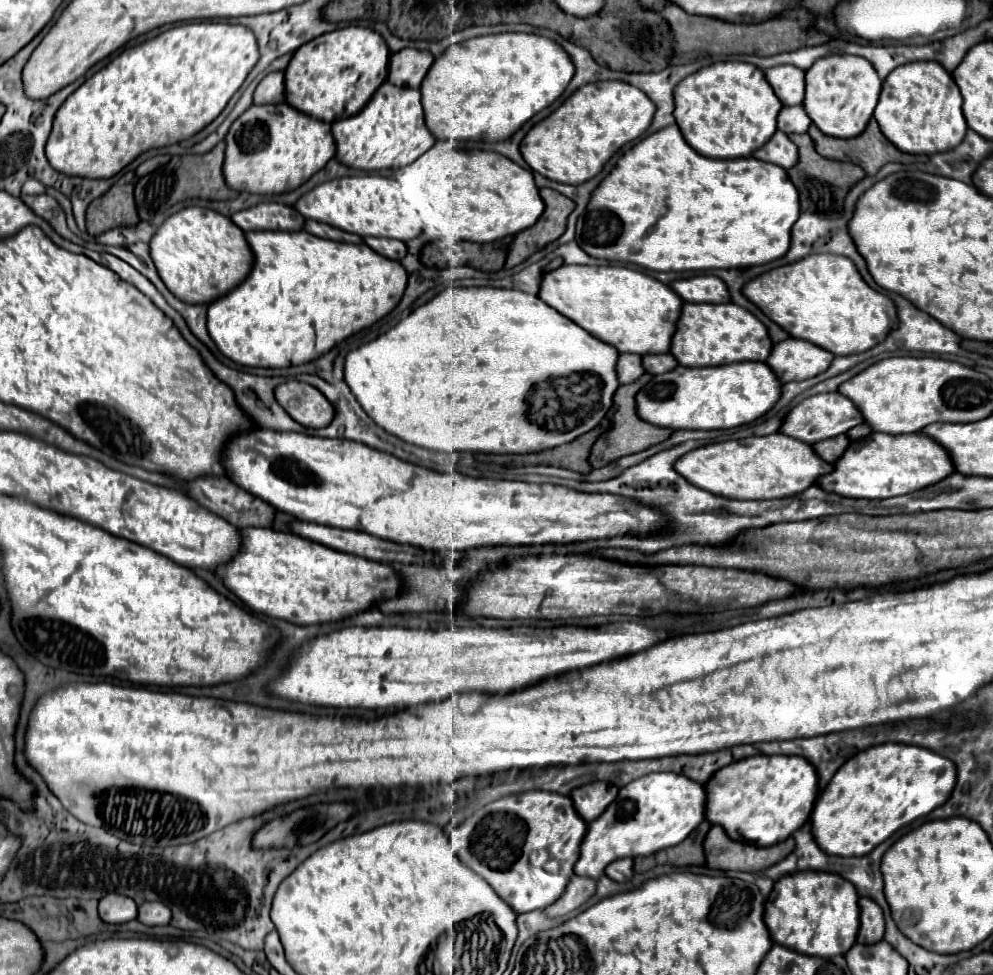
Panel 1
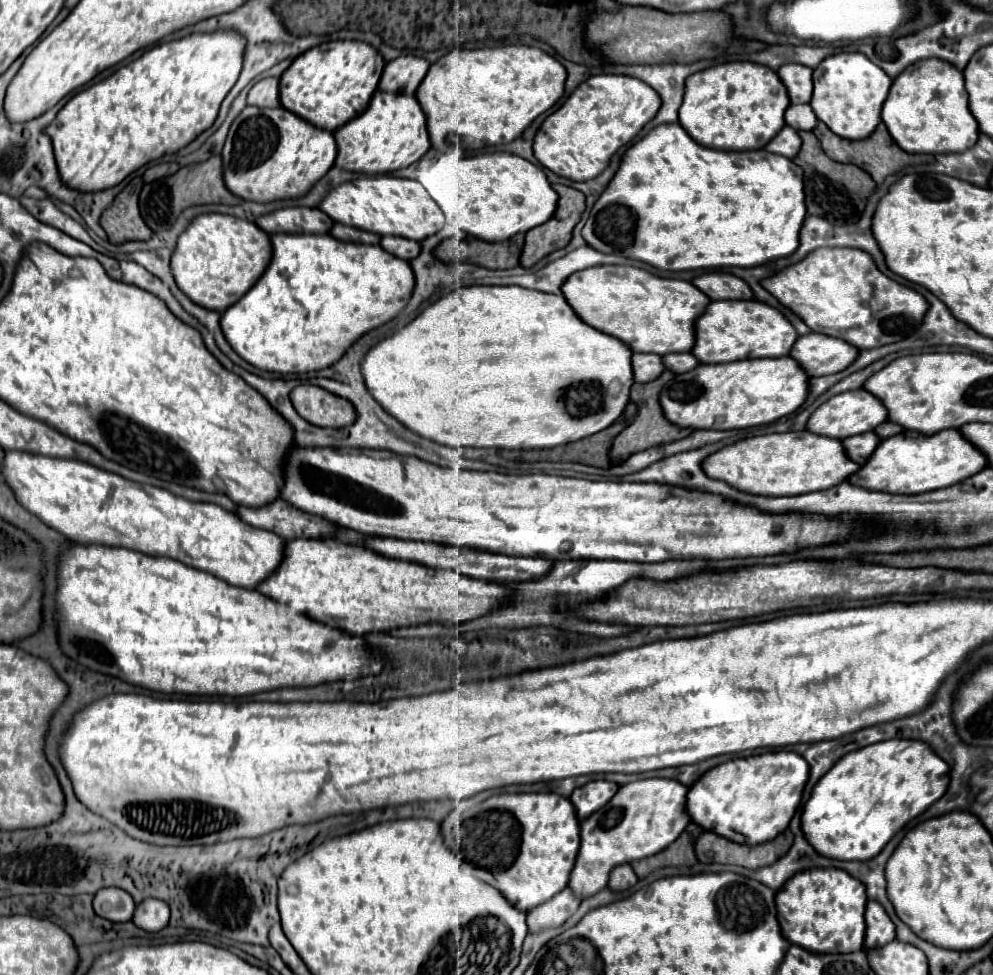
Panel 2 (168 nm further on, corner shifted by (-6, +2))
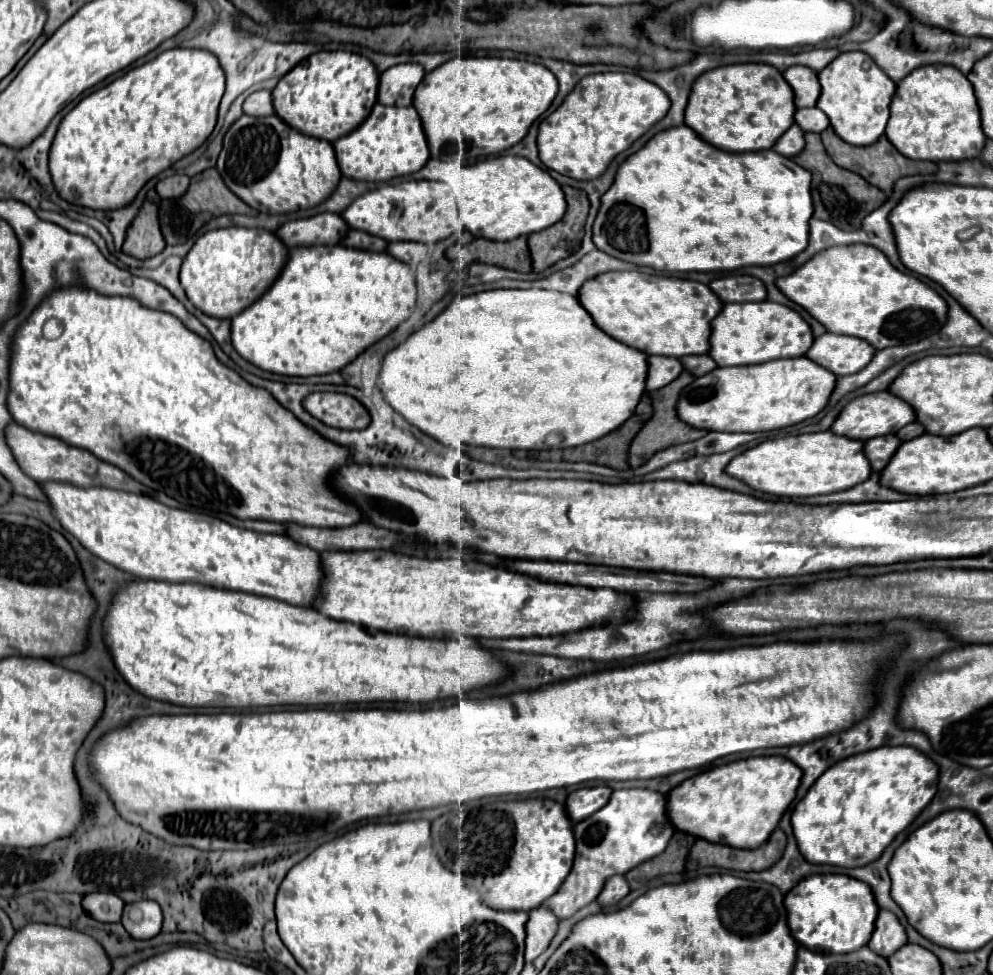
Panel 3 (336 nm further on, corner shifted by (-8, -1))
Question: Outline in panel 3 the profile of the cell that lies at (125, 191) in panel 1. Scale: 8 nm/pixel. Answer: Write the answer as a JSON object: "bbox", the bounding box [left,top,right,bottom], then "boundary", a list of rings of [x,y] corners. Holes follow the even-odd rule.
{"bbox":[122,200,166,260],"boundary":[[[146,200],[126,232],[122,252],[144,260],[144,258],[150,258],[162,252],[164,246],[166,242],[158,226],[158,208],[154,202]]]}

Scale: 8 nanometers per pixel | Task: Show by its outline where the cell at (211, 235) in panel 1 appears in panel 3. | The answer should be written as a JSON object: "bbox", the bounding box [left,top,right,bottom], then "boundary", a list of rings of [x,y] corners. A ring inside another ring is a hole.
{"bbox":[180,226,288,318],"boundary":[[[228,226],[228,228],[218,228],[202,234],[190,252],[182,260],[180,268],[180,282],[188,294],[188,300],[198,308],[204,310],[204,314],[212,314],[214,318],[232,318],[234,314],[242,312],[248,308],[272,282],[278,278],[284,262],[288,256],[288,248],[280,238],[276,238],[272,232],[262,230],[262,228],[244,228],[244,226]]]}

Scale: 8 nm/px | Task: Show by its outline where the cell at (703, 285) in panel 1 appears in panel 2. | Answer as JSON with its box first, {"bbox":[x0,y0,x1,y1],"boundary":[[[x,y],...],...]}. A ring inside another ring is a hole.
{"bbox":[692,271,754,301],"boundary":[[[712,271],[696,277],[692,281],[702,293],[706,293],[712,301],[718,299],[754,299],[752,289],[748,283],[736,275],[722,273],[722,271]]]}

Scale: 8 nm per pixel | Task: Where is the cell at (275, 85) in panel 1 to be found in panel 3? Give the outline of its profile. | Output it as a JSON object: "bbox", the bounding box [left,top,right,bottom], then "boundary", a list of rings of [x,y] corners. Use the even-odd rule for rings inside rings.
{"bbox":[244,77,280,116],"boundary":[[[274,77],[268,80],[263,80],[262,89],[255,91],[252,96],[246,98],[244,102],[244,112],[246,114],[252,114],[252,116],[269,116],[274,114],[274,108],[272,103],[272,90],[280,81],[280,78]]]}

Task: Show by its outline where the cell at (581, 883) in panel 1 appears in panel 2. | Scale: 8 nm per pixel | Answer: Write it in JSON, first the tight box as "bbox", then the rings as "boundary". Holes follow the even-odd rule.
{"bbox":[526,889,580,933],"boundary":[[[570,889],[560,891],[558,895],[554,895],[554,899],[550,899],[550,903],[542,903],[542,907],[530,909],[526,917],[528,931],[538,933],[550,927],[560,927],[568,917],[576,913],[578,905],[580,905],[580,899],[576,899]]]}

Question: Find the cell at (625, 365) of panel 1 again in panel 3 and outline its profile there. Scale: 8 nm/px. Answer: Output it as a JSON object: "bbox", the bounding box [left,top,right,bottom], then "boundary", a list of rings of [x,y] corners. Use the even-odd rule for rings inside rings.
{"bbox":[646,356,682,390],"boundary":[[[648,356],[648,378],[646,390],[658,390],[672,380],[676,380],[682,372],[682,364],[670,356]]]}

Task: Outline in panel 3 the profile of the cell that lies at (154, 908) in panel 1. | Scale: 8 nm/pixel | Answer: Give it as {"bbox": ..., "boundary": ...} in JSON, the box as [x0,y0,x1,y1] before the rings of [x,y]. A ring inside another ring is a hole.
{"bbox":[122,900,164,940],"boundary":[[[140,900],[124,906],[122,924],[128,930],[128,934],[132,934],[132,938],[138,940],[154,938],[156,934],[160,934],[162,922],[164,922],[162,910],[154,900]]]}

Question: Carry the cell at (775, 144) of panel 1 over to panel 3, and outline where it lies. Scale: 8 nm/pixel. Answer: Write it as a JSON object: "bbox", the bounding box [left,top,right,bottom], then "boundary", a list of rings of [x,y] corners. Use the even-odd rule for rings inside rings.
{"bbox":[774,124,804,158],"boundary":[[[792,124],[792,126],[778,138],[778,142],[774,144],[774,150],[776,150],[778,154],[788,156],[788,158],[800,154],[802,148],[804,148],[804,132],[802,132],[800,126],[796,126],[796,124]]]}

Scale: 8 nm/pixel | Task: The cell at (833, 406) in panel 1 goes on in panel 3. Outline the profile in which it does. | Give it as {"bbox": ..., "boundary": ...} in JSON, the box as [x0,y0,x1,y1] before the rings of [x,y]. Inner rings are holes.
{"bbox":[832,392,914,440],"boundary":[[[874,392],[874,394],[864,394],[854,400],[850,400],[838,414],[838,418],[832,424],[832,432],[838,436],[854,438],[854,440],[868,440],[876,436],[886,436],[886,434],[896,434],[902,426],[914,422],[914,410],[900,398],[896,398],[890,392]]]}

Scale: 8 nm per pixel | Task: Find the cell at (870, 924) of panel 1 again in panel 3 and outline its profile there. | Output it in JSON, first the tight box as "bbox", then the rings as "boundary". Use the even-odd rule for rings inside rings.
{"bbox":[868,910,906,958],"boundary":[[[880,910],[878,918],[876,918],[874,934],[868,942],[868,948],[872,952],[880,954],[882,958],[888,958],[890,954],[894,954],[904,944],[906,944],[906,932],[900,926],[898,918],[888,910]]]}

